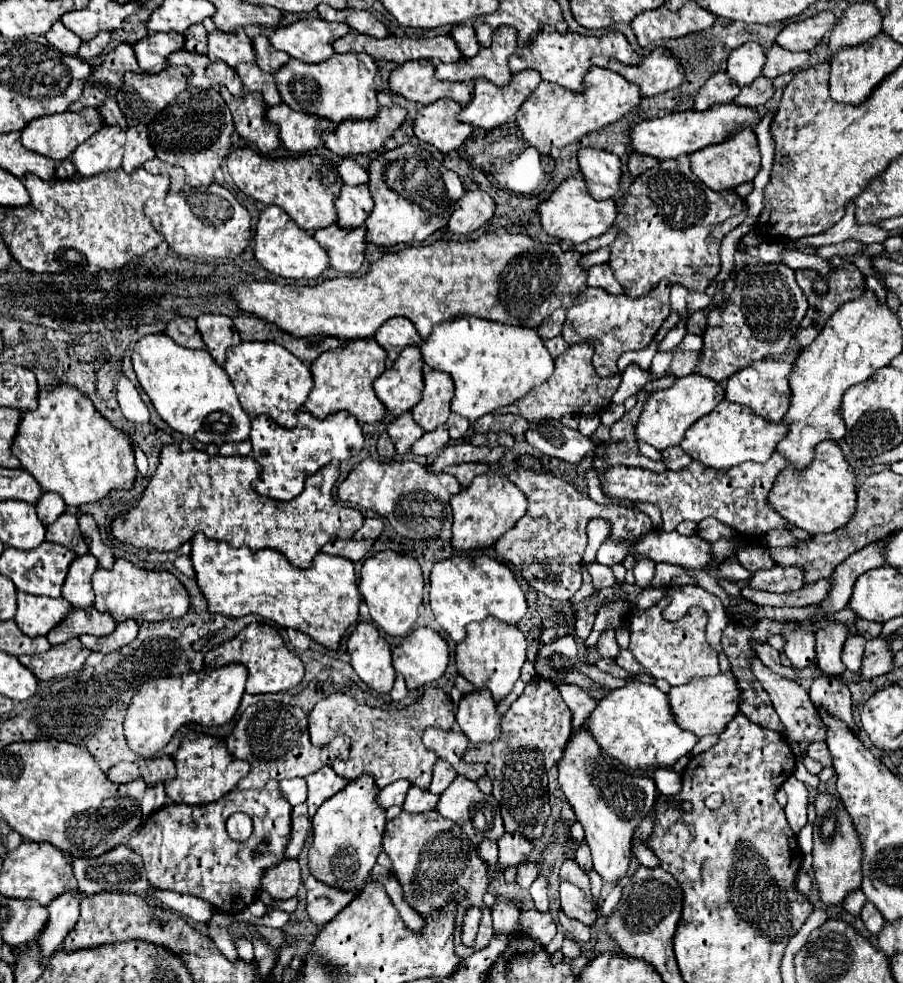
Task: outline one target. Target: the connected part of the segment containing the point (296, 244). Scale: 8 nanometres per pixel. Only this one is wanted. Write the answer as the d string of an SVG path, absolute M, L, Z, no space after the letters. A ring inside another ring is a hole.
M276 205L266 207L258 217L254 233L254 257L266 271L288 279L316 279L328 267L326 251L318 245L318 241L314 241L310 233L302 231L290 219L290 215Z

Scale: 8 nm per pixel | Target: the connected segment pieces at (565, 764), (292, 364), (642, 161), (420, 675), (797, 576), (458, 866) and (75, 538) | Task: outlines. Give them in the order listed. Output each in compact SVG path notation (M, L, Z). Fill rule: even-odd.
M582 725L572 731L558 761L558 783L586 831L586 843L592 851L594 869L604 881L614 883L626 875L628 861L632 857L630 847L634 829L650 813L658 789L650 777L630 775L622 769L610 767L614 767L614 759L602 753L588 727Z
M242 341L230 353L222 367L230 377L242 409L250 415L268 415L282 427L296 425L296 411L304 405L312 391L312 373L306 363L294 357L282 345L270 341Z
M632 153L630 157L628 157L628 171L630 171L630 175L632 177L638 177L640 173L644 173L646 169L650 169L650 167L654 167L658 161L654 159L654 157L642 157L640 153Z
M418 627L392 651L392 665L404 675L408 689L420 689L444 675L448 643L432 627Z
M774 565L766 571L756 571L750 579L750 587L762 589L762 591L796 591L804 587L804 571L800 567L780 567Z
M436 809L426 811L426 813L400 813L396 819L386 823L384 831L384 851L392 859L392 875L398 879L398 883L404 889L406 901L422 915L430 917L434 911L438 911L442 905L450 903L448 895L454 889L466 889L468 899L458 903L458 917L456 917L456 953L458 957L470 957L474 951L482 949L488 945L494 929L492 929L492 919L490 919L490 909L482 903L482 895L486 893L492 871L490 867L480 859L478 849L474 843L468 839L468 835L450 819L442 817ZM470 907L480 907L484 911L480 931L476 937L476 947L468 949L460 941L462 933L462 917Z
M62 513L54 523L46 525L46 541L66 545L76 555L88 553L88 547L86 547L84 539L80 535L80 529L78 529L76 513Z

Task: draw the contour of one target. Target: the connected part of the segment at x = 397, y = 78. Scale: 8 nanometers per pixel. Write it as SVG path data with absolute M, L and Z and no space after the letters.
M408 61L398 65L388 77L390 91L402 95L404 99L416 101L418 105L430 105L442 97L454 99L460 105L466 105L474 95L474 85L466 81L440 81L434 75L434 65L430 61Z

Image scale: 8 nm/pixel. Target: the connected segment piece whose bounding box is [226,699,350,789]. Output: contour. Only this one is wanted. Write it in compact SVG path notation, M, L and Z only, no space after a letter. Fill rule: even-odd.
M268 699L246 707L246 711L236 721L232 733L226 737L226 745L236 759L244 759L250 763L250 773L242 781L238 781L238 787L254 789L266 785L266 781L270 779L282 781L290 777L308 777L324 765L332 765L336 757L346 759L350 739L338 733L328 745L316 747L310 743L306 713L302 711L302 707Z

